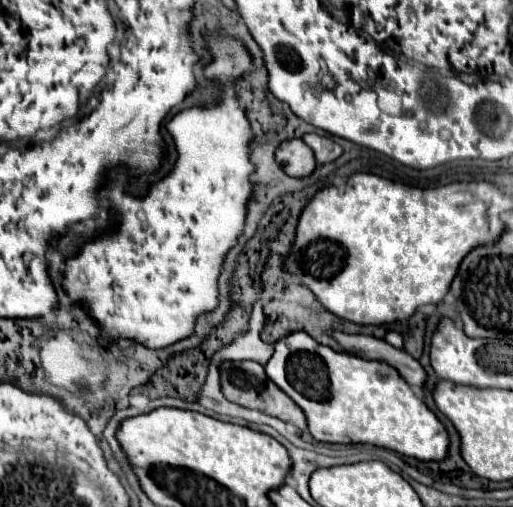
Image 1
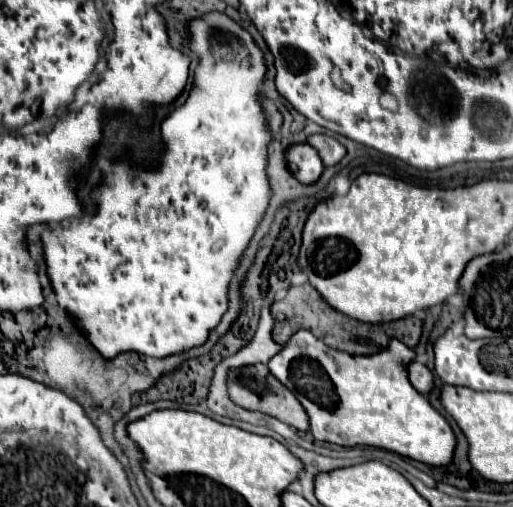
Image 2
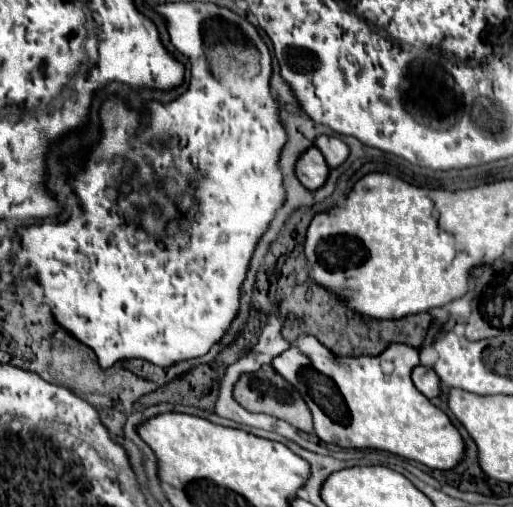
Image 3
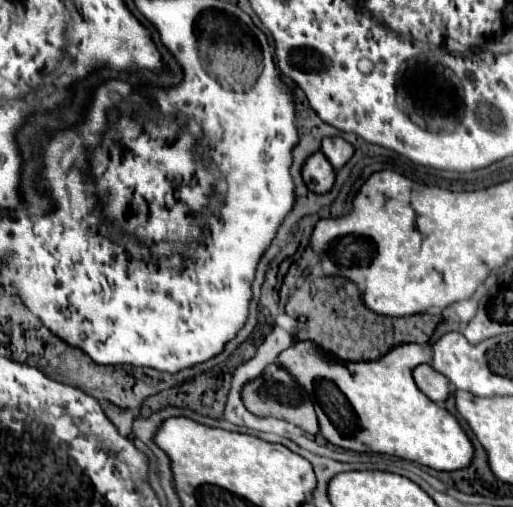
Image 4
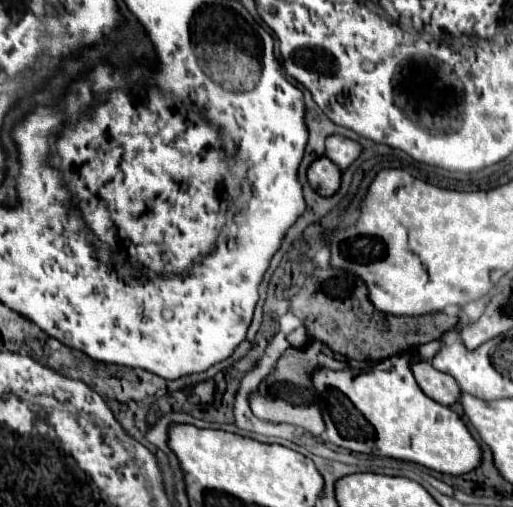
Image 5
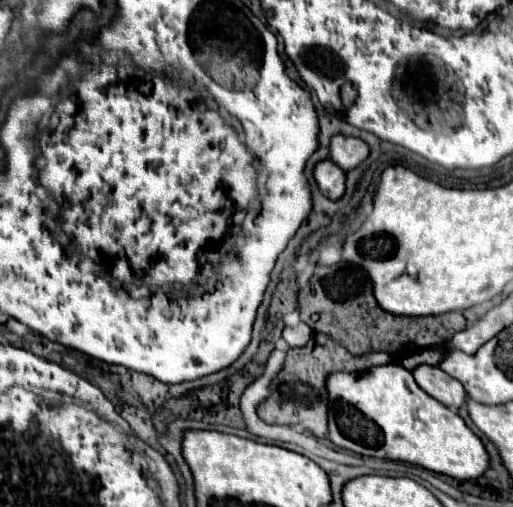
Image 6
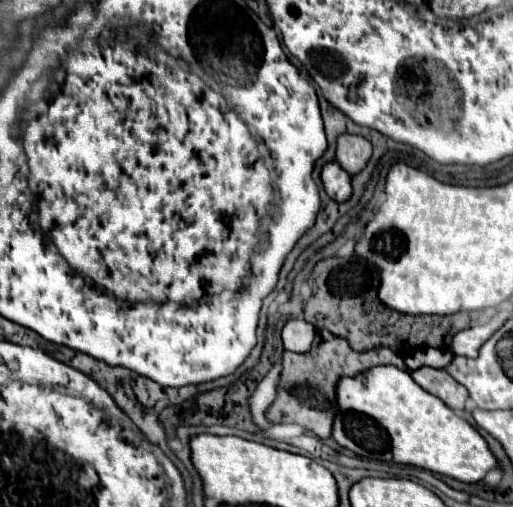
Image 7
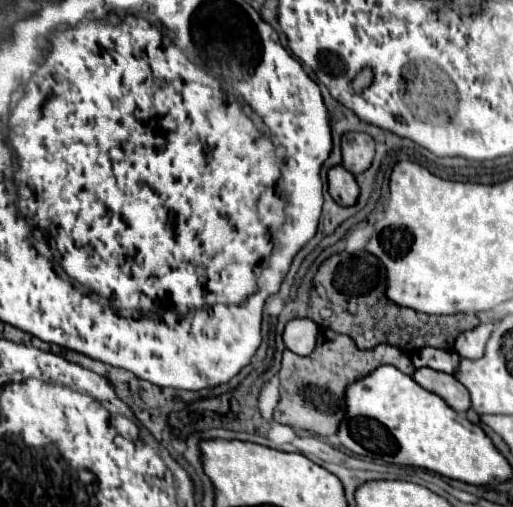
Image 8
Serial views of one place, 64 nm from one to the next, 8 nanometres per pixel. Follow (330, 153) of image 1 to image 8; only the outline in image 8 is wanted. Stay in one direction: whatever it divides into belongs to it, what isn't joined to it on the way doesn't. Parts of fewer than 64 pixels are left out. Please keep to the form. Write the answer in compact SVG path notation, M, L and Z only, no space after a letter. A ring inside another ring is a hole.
M348 132L342 136L342 166L356 174L362 174L374 158L374 140L362 132Z

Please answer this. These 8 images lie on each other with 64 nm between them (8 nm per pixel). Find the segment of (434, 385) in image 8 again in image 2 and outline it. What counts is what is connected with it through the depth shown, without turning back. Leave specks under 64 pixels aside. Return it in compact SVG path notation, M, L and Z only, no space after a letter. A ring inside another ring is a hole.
M412 360L412 362L406 366L406 370L408 370L408 380L410 380L410 384L412 384L418 392L422 392L422 394L430 392L430 388L432 388L432 372L430 372L422 362Z

